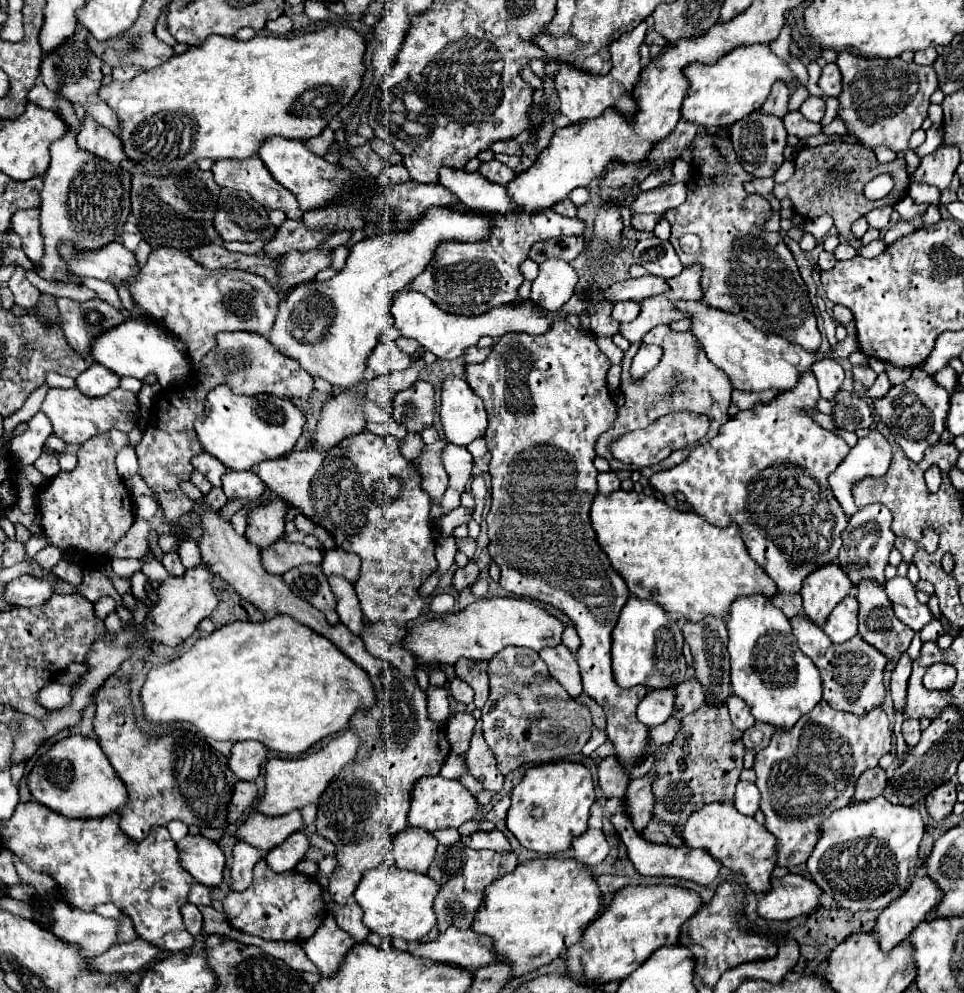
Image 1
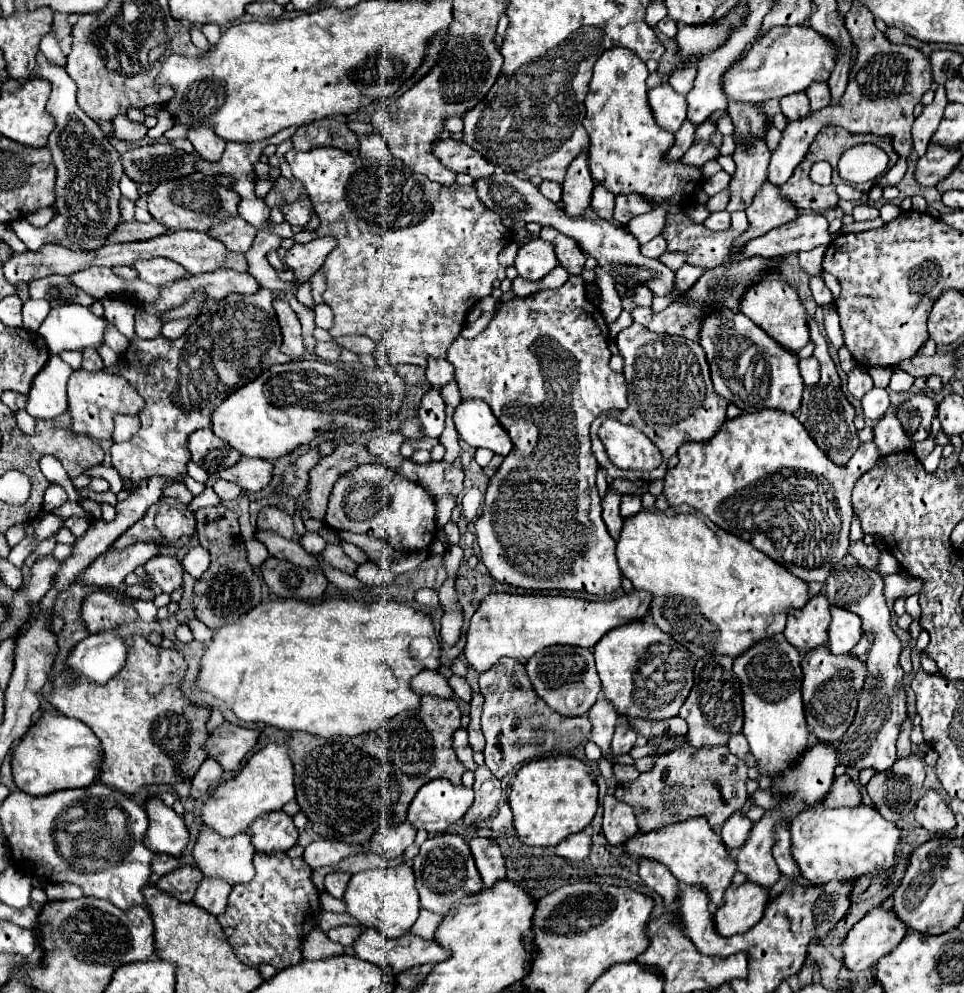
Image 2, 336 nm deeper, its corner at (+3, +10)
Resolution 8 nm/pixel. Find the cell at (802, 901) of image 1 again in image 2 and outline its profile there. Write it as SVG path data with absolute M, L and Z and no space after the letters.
M755 882L731 884L725 890L725 904L715 912L717 932L721 936L747 932L763 918L771 898L771 890Z

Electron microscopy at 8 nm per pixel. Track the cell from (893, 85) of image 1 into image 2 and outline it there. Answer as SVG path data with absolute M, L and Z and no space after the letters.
M853 4L853 8L845 16L845 28L851 34L851 40L857 48L857 60L849 72L849 84L845 94L841 96L837 106L821 108L817 112L807 114L805 118L793 120L783 130L783 140L777 150L771 154L769 174L767 178L773 184L785 184L793 174L797 164L805 158L813 138L827 126L841 126L853 134L875 134L889 136L893 140L895 152L903 158L911 152L911 124L915 120L913 108L921 102L923 94L929 90L933 76L929 68L929 58L911 46L897 46L889 42L873 24L873 14L861 4Z

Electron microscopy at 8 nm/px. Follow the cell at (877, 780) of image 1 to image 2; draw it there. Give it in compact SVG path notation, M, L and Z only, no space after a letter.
M843 774L835 780L831 792L829 792L829 798L825 798L825 806L827 808L841 808L841 806L859 806L861 804L861 792L859 792L859 786L857 782L849 776L849 774Z

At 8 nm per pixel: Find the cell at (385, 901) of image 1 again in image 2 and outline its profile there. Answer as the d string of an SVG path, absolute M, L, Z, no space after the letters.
M409 864L363 870L359 874L353 874L343 900L347 904L347 912L353 918L357 918L361 926L375 928L385 938L397 938L409 932L409 928L419 918L419 910L421 910L421 904L417 900L415 876Z

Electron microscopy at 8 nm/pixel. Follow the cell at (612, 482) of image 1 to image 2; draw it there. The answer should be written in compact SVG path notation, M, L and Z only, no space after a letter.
M607 488L607 494L603 496L601 500L601 506L603 506L603 522L609 530L609 534L617 540L617 532L621 532L621 514L619 514L619 500L621 500L621 494L615 492L613 488Z

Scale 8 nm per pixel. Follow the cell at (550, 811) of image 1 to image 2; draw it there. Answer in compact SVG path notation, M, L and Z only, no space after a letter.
M549 756L531 760L529 764L523 764L523 768L515 776L509 792L509 806L513 810L513 822L521 842L525 842L527 846L557 846L569 834L581 832L597 812L597 782L593 770L589 764L573 756Z

